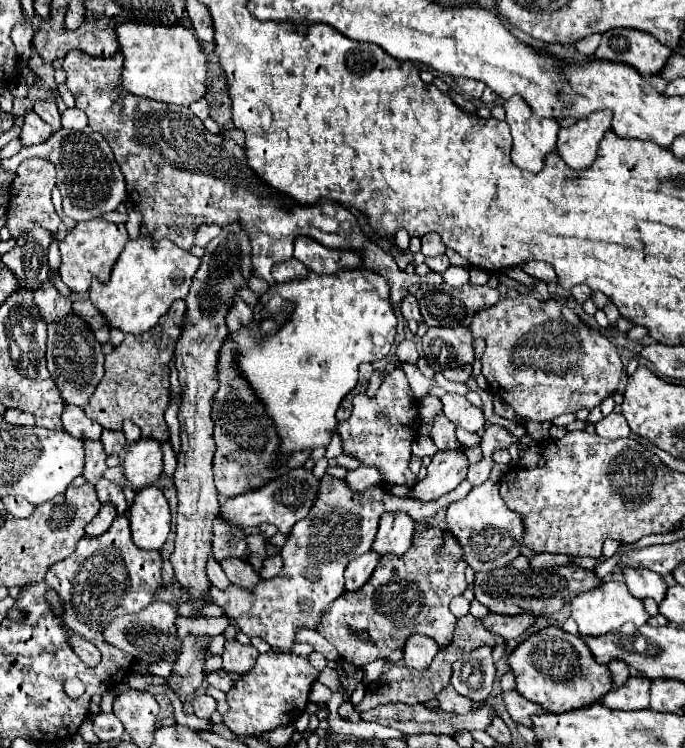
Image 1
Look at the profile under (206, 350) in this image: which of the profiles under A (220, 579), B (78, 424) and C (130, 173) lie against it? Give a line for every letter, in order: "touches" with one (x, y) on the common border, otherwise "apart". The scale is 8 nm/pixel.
A: touches (205, 570)
B: apart
C: touches (249, 239)

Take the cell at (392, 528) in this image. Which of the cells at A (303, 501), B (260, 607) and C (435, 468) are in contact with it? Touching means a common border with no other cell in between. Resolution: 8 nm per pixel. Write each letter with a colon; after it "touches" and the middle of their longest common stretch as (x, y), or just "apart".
A: apart
B: touches (390, 512)
C: apart

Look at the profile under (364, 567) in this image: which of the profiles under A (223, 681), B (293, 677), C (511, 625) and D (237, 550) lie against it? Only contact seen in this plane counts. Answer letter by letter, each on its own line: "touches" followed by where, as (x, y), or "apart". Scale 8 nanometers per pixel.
A: apart
B: apart
C: apart
D: apart

